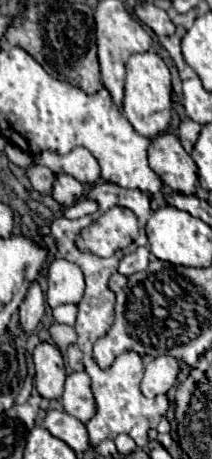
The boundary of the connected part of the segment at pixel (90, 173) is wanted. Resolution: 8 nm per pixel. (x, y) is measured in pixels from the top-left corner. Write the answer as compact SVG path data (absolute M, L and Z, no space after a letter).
M74 148L72 152L58 156L54 152L42 152L34 158L38 164L48 166L54 174L70 174L82 184L96 184L100 180L100 166L86 148Z

